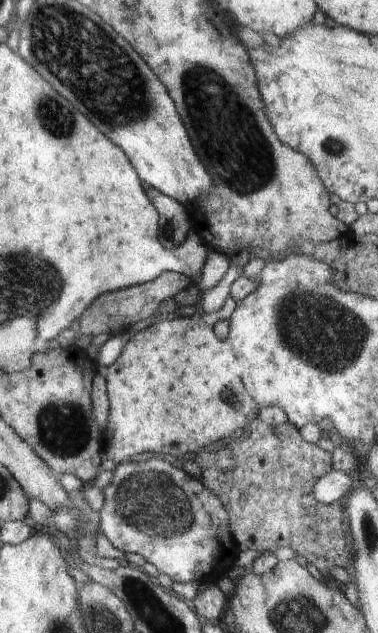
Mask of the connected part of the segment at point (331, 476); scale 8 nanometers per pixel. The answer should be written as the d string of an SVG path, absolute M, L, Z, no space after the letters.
M329 471L324 474L320 480L316 480L313 490L313 498L321 504L331 504L337 501L344 500L354 487L352 476L346 474Z

